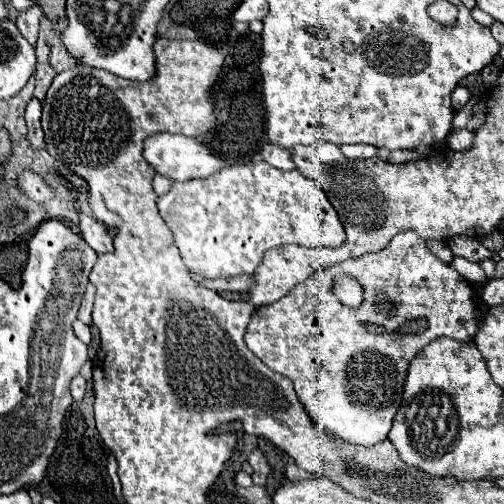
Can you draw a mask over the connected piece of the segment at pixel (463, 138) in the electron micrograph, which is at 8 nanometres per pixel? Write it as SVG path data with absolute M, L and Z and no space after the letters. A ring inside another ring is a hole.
M455 130L449 138L447 138L447 144L451 150L457 150L457 152L463 152L463 150L469 150L471 144L473 144L473 134L469 130Z

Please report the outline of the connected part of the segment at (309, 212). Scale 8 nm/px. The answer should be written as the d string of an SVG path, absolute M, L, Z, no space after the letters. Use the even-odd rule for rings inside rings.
M265 160L229 166L209 178L173 182L171 190L157 200L157 206L175 236L175 244L185 266L205 278L235 278L253 274L257 264L261 264L263 252L275 246L309 244L309 248L321 248L329 244L329 248L337 248L345 242L345 230L335 208L313 180L305 180L305 176L297 170L283 172L273 168Z

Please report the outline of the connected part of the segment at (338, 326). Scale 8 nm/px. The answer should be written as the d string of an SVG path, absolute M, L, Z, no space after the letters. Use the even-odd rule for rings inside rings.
M407 230L407 232L399 232L397 236L393 236L391 242L389 242L383 250L373 252L373 254L365 254L365 256L359 256L359 258L351 258L351 260L345 260L345 262L341 262L341 264L333 264L333 266L329 266L329 268L321 268L321 270L313 272L305 282L293 286L293 288L289 290L289 294L283 296L281 300L269 304L269 306L257 308L257 310L253 312L253 316L251 316L249 326L247 326L245 342L247 342L247 348L249 348L267 368L271 368L273 372L279 372L279 374L287 376L287 378L295 384L295 392L297 392L301 404L303 404L305 410L309 412L311 420L313 420L323 432L327 432L329 436L333 436L333 438L337 438L337 440L349 442L349 444L373 446L373 444L377 444L377 442L381 442L381 440L387 438L387 432L389 432L389 428L391 428L393 416L395 416L395 412L397 412L397 408L399 408L399 404L401 404L401 394L403 394L403 384L405 384L405 376L407 376L409 362L411 362L431 340L435 340L435 338L439 338L439 336L451 336L451 338L457 338L457 340L461 340L461 342L473 342L475 336L477 336L477 330L479 330L481 324L483 324L483 312L481 312L481 308L479 308L479 302L481 302L481 298L475 294L475 290L469 286L469 282L467 282L455 268L451 268L451 264L441 262L441 260L427 248L427 242L425 242L421 236L417 236L415 232ZM337 274L351 274L351 276L355 276L355 278L361 282L361 286L365 288L365 300L363 300L363 304L361 304L359 308L349 308L349 306L341 304L341 302L335 298L335 294L333 294L333 278L335 278ZM369 292L383 292L383 296L393 304L393 312L391 312L389 316L385 316L383 310L377 306L375 296L371 298Z

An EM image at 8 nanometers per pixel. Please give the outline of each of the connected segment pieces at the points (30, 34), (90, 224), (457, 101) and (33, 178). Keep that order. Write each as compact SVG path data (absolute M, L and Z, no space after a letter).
M39 6L29 8L27 12L21 12L19 18L17 18L17 28L19 28L19 32L23 34L23 38L25 38L31 46L35 46L35 42L37 42L39 18L41 18L41 8L39 8Z
M77 210L79 214L79 230L83 234L83 240L97 252L97 254L105 254L105 252L113 252L113 240L109 238L105 226L101 222L97 222L93 216L83 214L81 210Z
M457 86L457 88L453 90L453 94L451 94L453 108L463 108L463 106L467 104L467 100L469 100L469 98L471 98L469 90L467 90L467 88L463 88L463 86Z
M23 172L19 176L19 188L25 194L29 194L29 198L33 202L39 202L39 204L49 202L53 198L53 190L37 174L33 174L33 172Z

